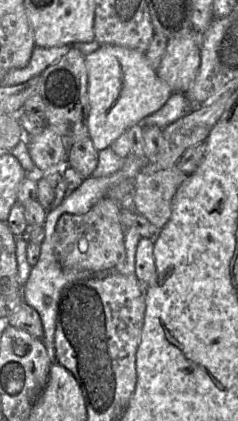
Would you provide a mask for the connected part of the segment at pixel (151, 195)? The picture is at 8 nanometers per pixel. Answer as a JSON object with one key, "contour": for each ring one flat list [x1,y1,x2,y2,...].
{"contour":[[175,165,139,175,131,193,135,212,163,228,171,217,173,199,188,176]]}

